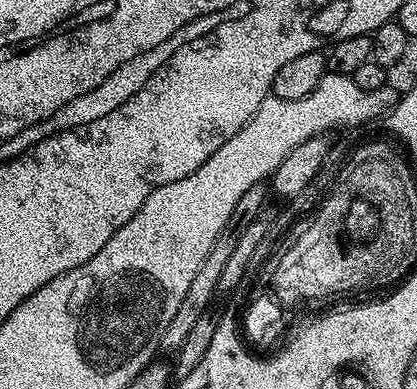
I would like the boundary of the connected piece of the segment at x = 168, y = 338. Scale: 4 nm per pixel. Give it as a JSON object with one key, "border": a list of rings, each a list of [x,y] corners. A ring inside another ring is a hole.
{"border":[[[261,184],[244,191],[244,195],[240,195],[240,203],[236,203],[236,211],[232,211],[228,223],[224,223],[224,231],[220,231],[212,250],[209,251],[195,278],[192,279],[192,284],[187,294],[184,295],[184,300],[180,303],[179,310],[173,315],[171,323],[169,323],[167,330],[164,331],[164,335],[161,336],[161,352],[170,351],[170,353],[176,353],[183,346],[189,332],[192,331],[193,324],[206,315],[214,293],[217,294],[219,290],[218,284],[220,283],[220,274],[224,271],[224,263],[228,263],[228,258],[232,256],[232,251],[236,251],[236,243],[240,243],[240,235],[244,231],[248,231],[248,227],[252,222],[259,220],[261,213],[258,212],[261,211],[262,204],[266,201],[266,193],[268,197],[267,186]]]}

